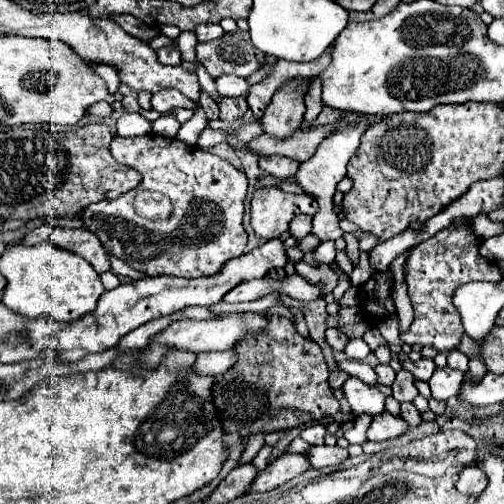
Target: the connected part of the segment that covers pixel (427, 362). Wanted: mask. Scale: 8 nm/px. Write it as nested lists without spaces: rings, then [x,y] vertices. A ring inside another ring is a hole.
[[[420,357],[418,361],[402,361],[402,359],[398,359],[398,361],[400,361],[400,365],[402,365],[404,371],[412,373],[414,379],[420,379],[420,381],[428,381],[430,375],[436,369],[434,367],[434,361],[432,359],[426,359],[426,357]]]

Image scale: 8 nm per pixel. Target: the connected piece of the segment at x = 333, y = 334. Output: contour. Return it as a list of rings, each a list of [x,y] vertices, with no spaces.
[[[326,329],[326,343],[334,351],[344,351],[344,345],[348,343],[348,337],[340,329]]]

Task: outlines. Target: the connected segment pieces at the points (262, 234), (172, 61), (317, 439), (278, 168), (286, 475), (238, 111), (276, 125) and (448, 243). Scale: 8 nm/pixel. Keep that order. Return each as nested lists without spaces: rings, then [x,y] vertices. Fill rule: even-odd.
[[[262,187],[250,201],[250,225],[260,239],[282,237],[288,231],[288,223],[300,215],[314,215],[318,203],[306,193],[284,193],[278,187]]]
[[[162,47],[162,49],[158,49],[156,55],[158,55],[158,61],[164,65],[180,65],[182,63],[180,51],[174,47]]]
[[[316,423],[316,425],[308,425],[300,431],[300,437],[304,441],[308,441],[310,445],[322,445],[324,443],[324,435],[326,435],[326,427],[324,423]]]
[[[270,155],[270,157],[260,157],[258,165],[260,165],[266,173],[270,173],[270,175],[274,175],[276,179],[282,179],[282,181],[292,179],[292,177],[294,177],[294,171],[298,169],[298,163],[294,163],[294,159],[274,157],[274,155]]]
[[[302,453],[280,455],[272,463],[268,463],[264,471],[260,471],[256,475],[254,483],[250,485],[250,491],[270,491],[270,489],[276,489],[278,485],[298,477],[306,469],[310,469],[310,465],[306,463],[306,457]]]
[[[222,97],[218,107],[220,107],[220,119],[224,119],[224,121],[240,119],[248,111],[246,99],[242,99],[242,97]]]
[[[296,83],[282,85],[274,93],[270,105],[266,107],[260,119],[264,133],[274,139],[286,139],[294,131],[298,131],[302,123],[302,115],[306,111],[304,95],[306,95],[306,87],[298,87]]]
[[[468,221],[462,225],[452,225],[448,229],[438,231],[434,237],[426,239],[426,261],[414,261],[420,265],[406,265],[406,285],[408,295],[414,305],[414,321],[410,327],[410,345],[430,345],[438,351],[452,351],[458,347],[458,339],[462,337],[462,319],[452,303],[452,295],[456,287],[470,281],[498,281],[502,279],[502,273],[498,265],[490,265],[484,257],[478,253],[478,237],[468,227]],[[426,271],[426,281],[416,281],[416,273]]]

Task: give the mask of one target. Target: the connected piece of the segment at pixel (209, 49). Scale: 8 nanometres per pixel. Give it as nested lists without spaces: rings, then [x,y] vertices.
[[[226,33],[220,39],[198,43],[196,55],[212,77],[220,77],[224,73],[248,77],[260,69],[260,61],[254,55],[254,45],[236,33]]]

